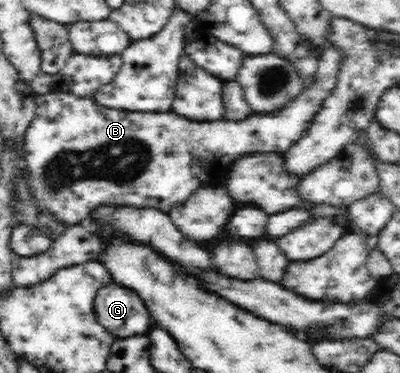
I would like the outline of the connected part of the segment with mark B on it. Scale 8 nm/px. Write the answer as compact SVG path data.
M331 45L329 49L320 53L313 77L310 78L310 81L307 81L305 87L300 92L296 93L296 95L288 101L288 104L270 112L255 112L251 117L245 118L243 121L222 119L222 121L204 121L200 123L200 121L190 121L190 119L186 119L184 115L176 115L172 110L164 112L136 112L102 107L102 105L96 105L96 103L92 101L92 97L78 97L76 94L70 92L52 90L47 94L37 94L35 97L38 103L36 116L25 137L25 161L27 161L27 166L31 170L32 182L36 185L35 193L38 193L39 205L51 209L56 214L56 217L59 217L60 221L74 225L78 224L82 218L87 216L92 209L101 206L136 207L136 209L144 209L144 207L154 207L154 209L156 209L156 207L158 207L158 210L169 214L175 211L176 208L179 208L179 205L182 205L190 196L198 191L198 189L194 189L194 177L200 179L200 173L198 173L198 171L204 171L204 169L202 169L204 165L200 165L200 163L216 163L216 161L218 161L216 157L222 157L222 155L226 155L226 163L255 153L284 155L296 141L304 135L304 132L306 132L308 127L312 124L318 111L322 109L324 100L335 91L336 85L338 85L340 71L342 71L344 63L347 63L348 57L350 56L348 50L344 50L343 46Z

